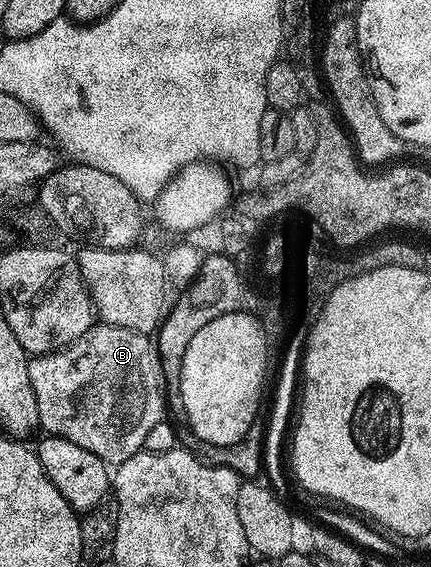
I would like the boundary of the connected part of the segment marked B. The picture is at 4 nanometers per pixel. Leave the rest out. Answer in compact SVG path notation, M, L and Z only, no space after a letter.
M95 324L79 340L54 354L30 357L29 375L39 404L40 429L46 435L71 440L87 452L95 452L106 464L116 464L145 449L147 432L166 417L166 390L159 364L157 343L148 334L131 332L125 326Z

